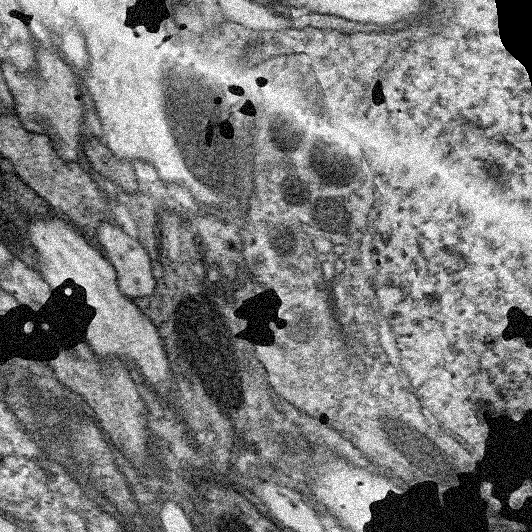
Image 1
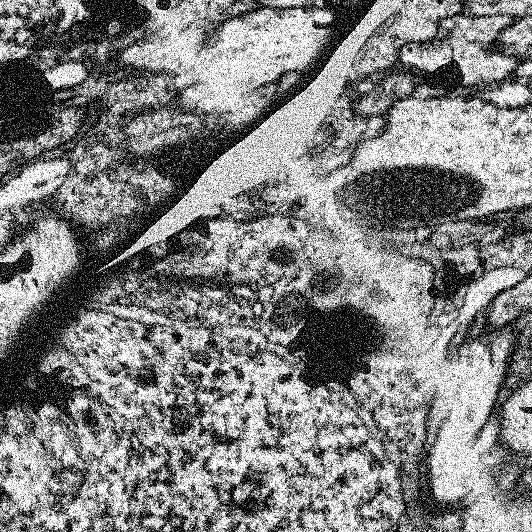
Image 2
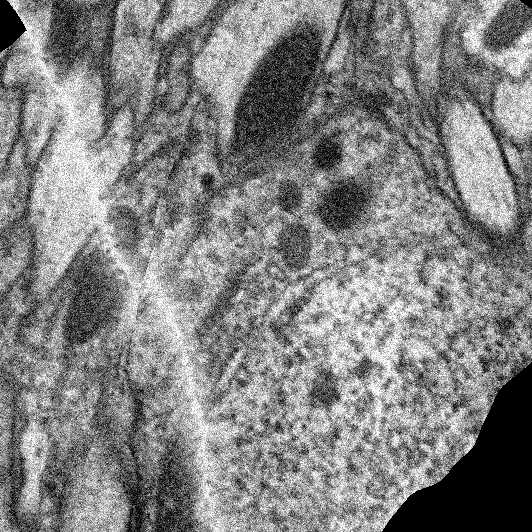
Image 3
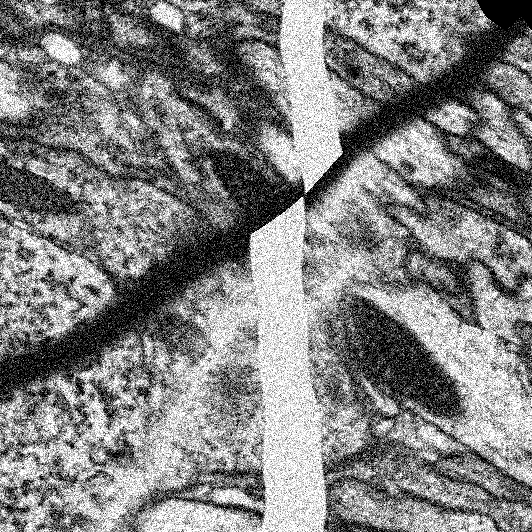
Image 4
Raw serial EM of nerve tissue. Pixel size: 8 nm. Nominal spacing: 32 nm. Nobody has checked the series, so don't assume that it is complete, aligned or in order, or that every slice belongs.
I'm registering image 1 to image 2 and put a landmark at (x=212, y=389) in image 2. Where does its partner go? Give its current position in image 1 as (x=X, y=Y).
(x=418, y=244)

